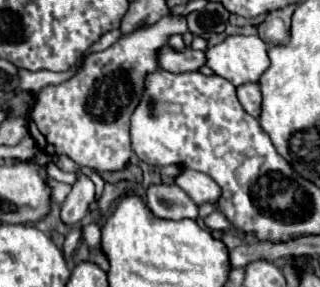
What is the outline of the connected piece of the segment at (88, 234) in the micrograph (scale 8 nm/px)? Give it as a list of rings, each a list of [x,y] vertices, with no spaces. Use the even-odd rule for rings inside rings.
[[[83,224],[83,226],[81,226],[81,234],[83,234],[83,240],[85,240],[91,248],[101,250],[101,244],[99,244],[101,230],[99,230],[97,224]]]

